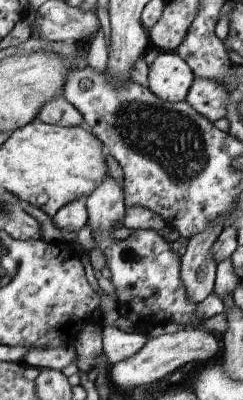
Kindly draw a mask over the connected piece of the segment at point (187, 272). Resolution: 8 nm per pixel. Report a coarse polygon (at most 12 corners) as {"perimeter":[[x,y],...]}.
{"perimeter":[[220,218],[190,237],[180,277],[192,303],[213,293]]}

